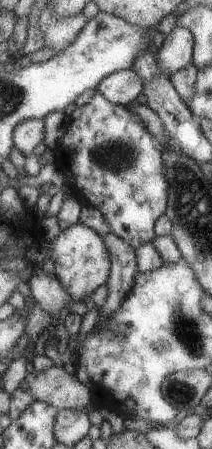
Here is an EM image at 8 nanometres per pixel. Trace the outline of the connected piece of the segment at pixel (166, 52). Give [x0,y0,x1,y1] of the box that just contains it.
[158,27,196,78]

